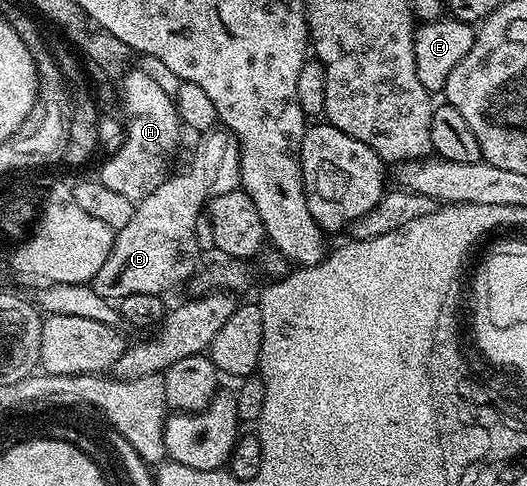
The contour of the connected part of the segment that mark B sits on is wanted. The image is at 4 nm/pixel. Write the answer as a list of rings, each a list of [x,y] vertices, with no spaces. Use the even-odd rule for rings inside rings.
[[[211,129],[199,139],[186,171],[171,174],[152,193],[137,200],[128,225],[115,234],[112,253],[92,281],[100,297],[117,301],[132,293],[162,295],[199,270],[196,221],[212,197],[237,191],[242,182],[240,145],[231,131]]]

